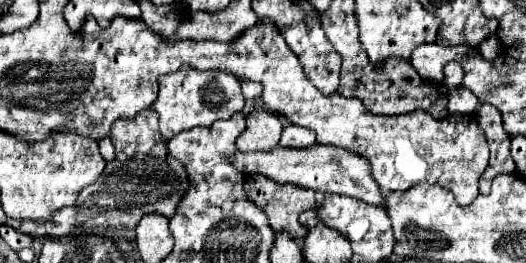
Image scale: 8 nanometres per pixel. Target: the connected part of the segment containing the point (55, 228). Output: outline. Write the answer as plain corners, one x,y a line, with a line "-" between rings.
152,107
142,109
142,111
138,111
138,115
134,115
134,119
118,119
118,123
114,123
114,127
110,131
110,139
116,149
116,159
106,165
106,171
98,177
98,181
94,185
82,189
82,193
76,199
76,205
64,207
62,211
58,211
58,215
54,215
54,219
22,221
22,227
20,227
22,233
34,235
34,237
62,239
62,237
74,237
78,231
88,231
88,229
96,229
96,227
132,229
138,225
138,221
146,213
160,213
164,217
174,217
174,211
176,211
182,195
188,191
188,179
186,177
168,177
168,173
172,171
170,165
176,159
170,157
166,139
162,139
162,135
158,135
158,117
154,115
154,109

